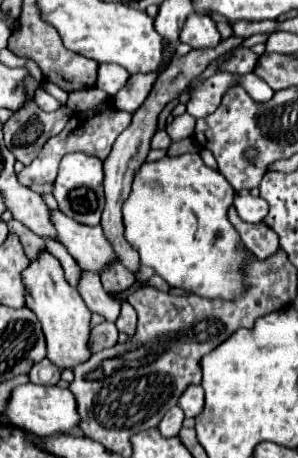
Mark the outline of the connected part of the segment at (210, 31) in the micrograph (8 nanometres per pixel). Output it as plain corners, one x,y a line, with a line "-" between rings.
190,13
180,31
180,43
188,43
196,49
218,45
220,35
216,31
216,23
210,17
200,17
200,13

